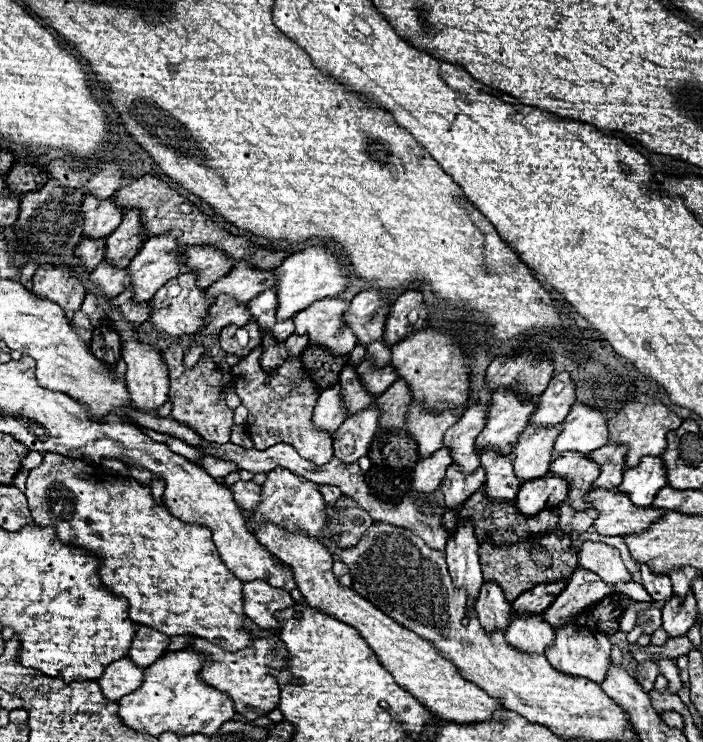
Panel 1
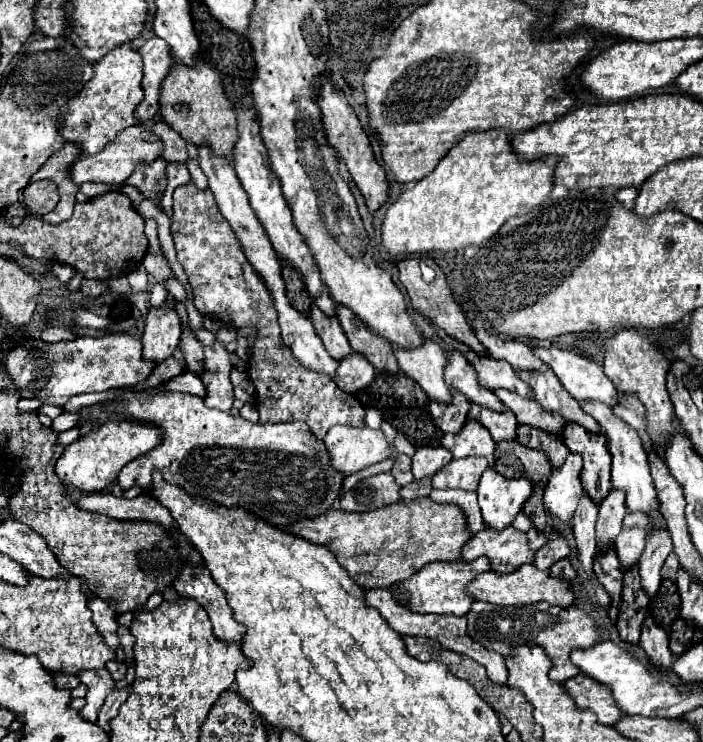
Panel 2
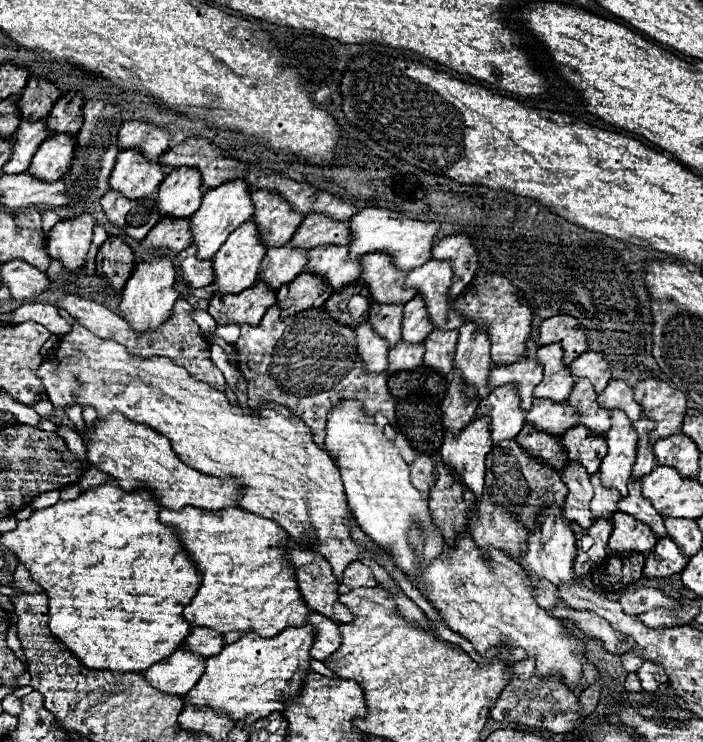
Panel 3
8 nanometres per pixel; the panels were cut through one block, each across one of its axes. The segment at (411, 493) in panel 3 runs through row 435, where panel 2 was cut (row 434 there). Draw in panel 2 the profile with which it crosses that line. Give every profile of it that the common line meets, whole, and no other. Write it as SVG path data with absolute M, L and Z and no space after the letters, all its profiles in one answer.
M332 426L324 436L324 444L332 460L330 466L344 476L360 472L390 456L384 432L368 426Z

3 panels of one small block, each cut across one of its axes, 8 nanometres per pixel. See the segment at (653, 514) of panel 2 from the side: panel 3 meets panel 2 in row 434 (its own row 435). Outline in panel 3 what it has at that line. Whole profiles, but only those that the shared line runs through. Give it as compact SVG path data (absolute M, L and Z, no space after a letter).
M612 412L612 428L606 432L608 452L602 458L600 472L602 484L610 488L618 488L620 494L628 494L626 484L632 476L632 466L636 462L636 444L638 432L632 422L624 416L624 412Z

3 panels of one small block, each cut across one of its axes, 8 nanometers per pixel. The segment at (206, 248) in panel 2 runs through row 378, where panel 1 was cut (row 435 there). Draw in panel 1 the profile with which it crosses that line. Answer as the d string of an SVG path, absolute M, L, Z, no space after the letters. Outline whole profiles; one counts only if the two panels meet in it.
M262 346L254 348L240 364L232 366L234 388L236 394L242 398L242 404L248 408L248 432L254 440L256 450L266 450L274 444L290 444L298 450L300 456L312 460L314 464L322 466L328 464L334 456L332 448L332 434L326 430L318 430L312 424L312 412L316 400L320 396L318 384L306 372L300 356L290 356L278 366L274 372L266 374L260 366L260 354L264 352Z

